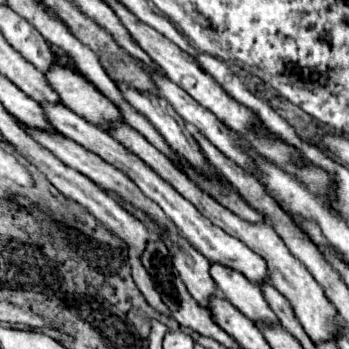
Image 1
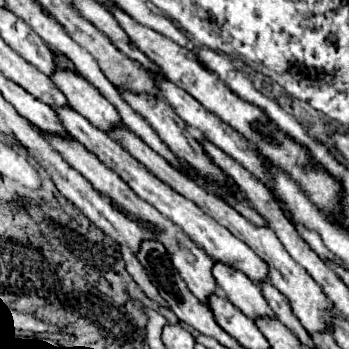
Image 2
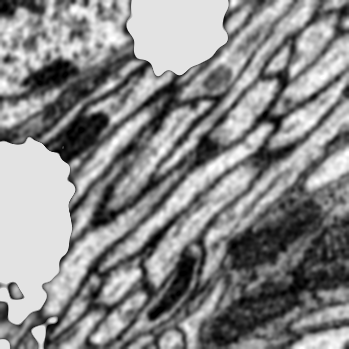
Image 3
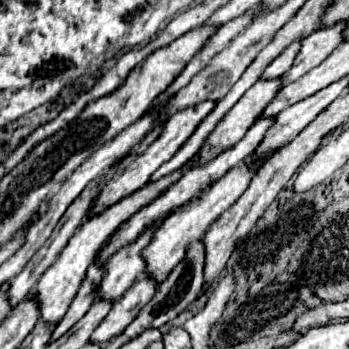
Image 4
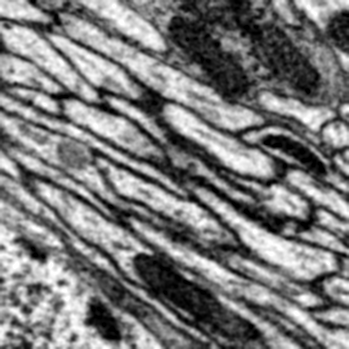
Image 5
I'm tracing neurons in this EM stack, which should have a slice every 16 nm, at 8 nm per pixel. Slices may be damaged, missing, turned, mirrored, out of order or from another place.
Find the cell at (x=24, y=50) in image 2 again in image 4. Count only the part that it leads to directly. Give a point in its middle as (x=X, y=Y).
(x=320, y=45)

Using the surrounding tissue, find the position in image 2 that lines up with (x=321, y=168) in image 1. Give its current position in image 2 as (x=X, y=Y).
(x=327, y=173)

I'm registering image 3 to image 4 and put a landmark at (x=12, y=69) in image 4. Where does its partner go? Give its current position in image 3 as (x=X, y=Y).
(x=13, y=75)

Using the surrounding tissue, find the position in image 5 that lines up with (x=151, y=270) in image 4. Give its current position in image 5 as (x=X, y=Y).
(x=279, y=176)

